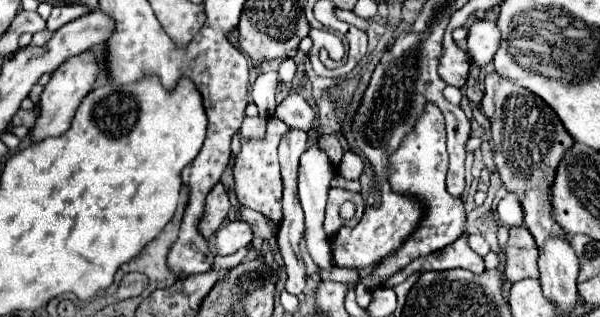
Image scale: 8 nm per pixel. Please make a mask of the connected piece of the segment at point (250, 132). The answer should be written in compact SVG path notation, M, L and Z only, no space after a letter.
M246 117L240 127L241 140L245 138L261 139L265 136L268 118Z

